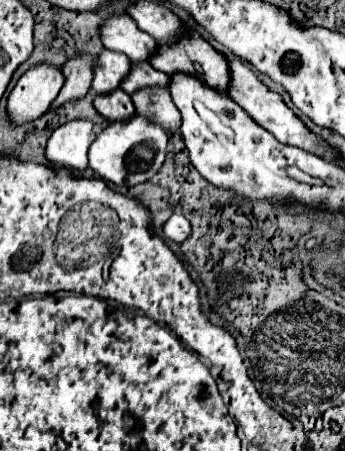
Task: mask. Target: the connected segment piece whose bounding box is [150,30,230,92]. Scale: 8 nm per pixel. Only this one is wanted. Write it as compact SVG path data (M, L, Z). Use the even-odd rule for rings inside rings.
M196 30L186 32L190 32L190 36L186 36L186 40L178 40L178 44L170 44L170 48L162 48L162 44L158 44L158 52L150 64L166 74L188 72L206 80L208 86L228 92L228 62L222 54L214 52L214 48Z

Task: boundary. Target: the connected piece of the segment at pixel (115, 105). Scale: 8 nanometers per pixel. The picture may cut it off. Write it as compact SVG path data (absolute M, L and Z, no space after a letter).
M120 88L110 92L110 96L96 96L94 98L94 108L108 120L108 122L116 122L116 120L126 120L130 116L134 116L134 104L130 100L130 96L126 96L126 92L122 92Z

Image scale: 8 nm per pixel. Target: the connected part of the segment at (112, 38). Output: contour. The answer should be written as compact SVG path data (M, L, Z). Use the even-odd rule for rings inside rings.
M128 14L110 16L106 24L102 24L102 44L108 50L126 54L132 62L150 60L156 50L156 40L142 32Z

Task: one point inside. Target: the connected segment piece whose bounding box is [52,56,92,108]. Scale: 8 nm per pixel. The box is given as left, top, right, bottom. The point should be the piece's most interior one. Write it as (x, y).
(78, 72)

